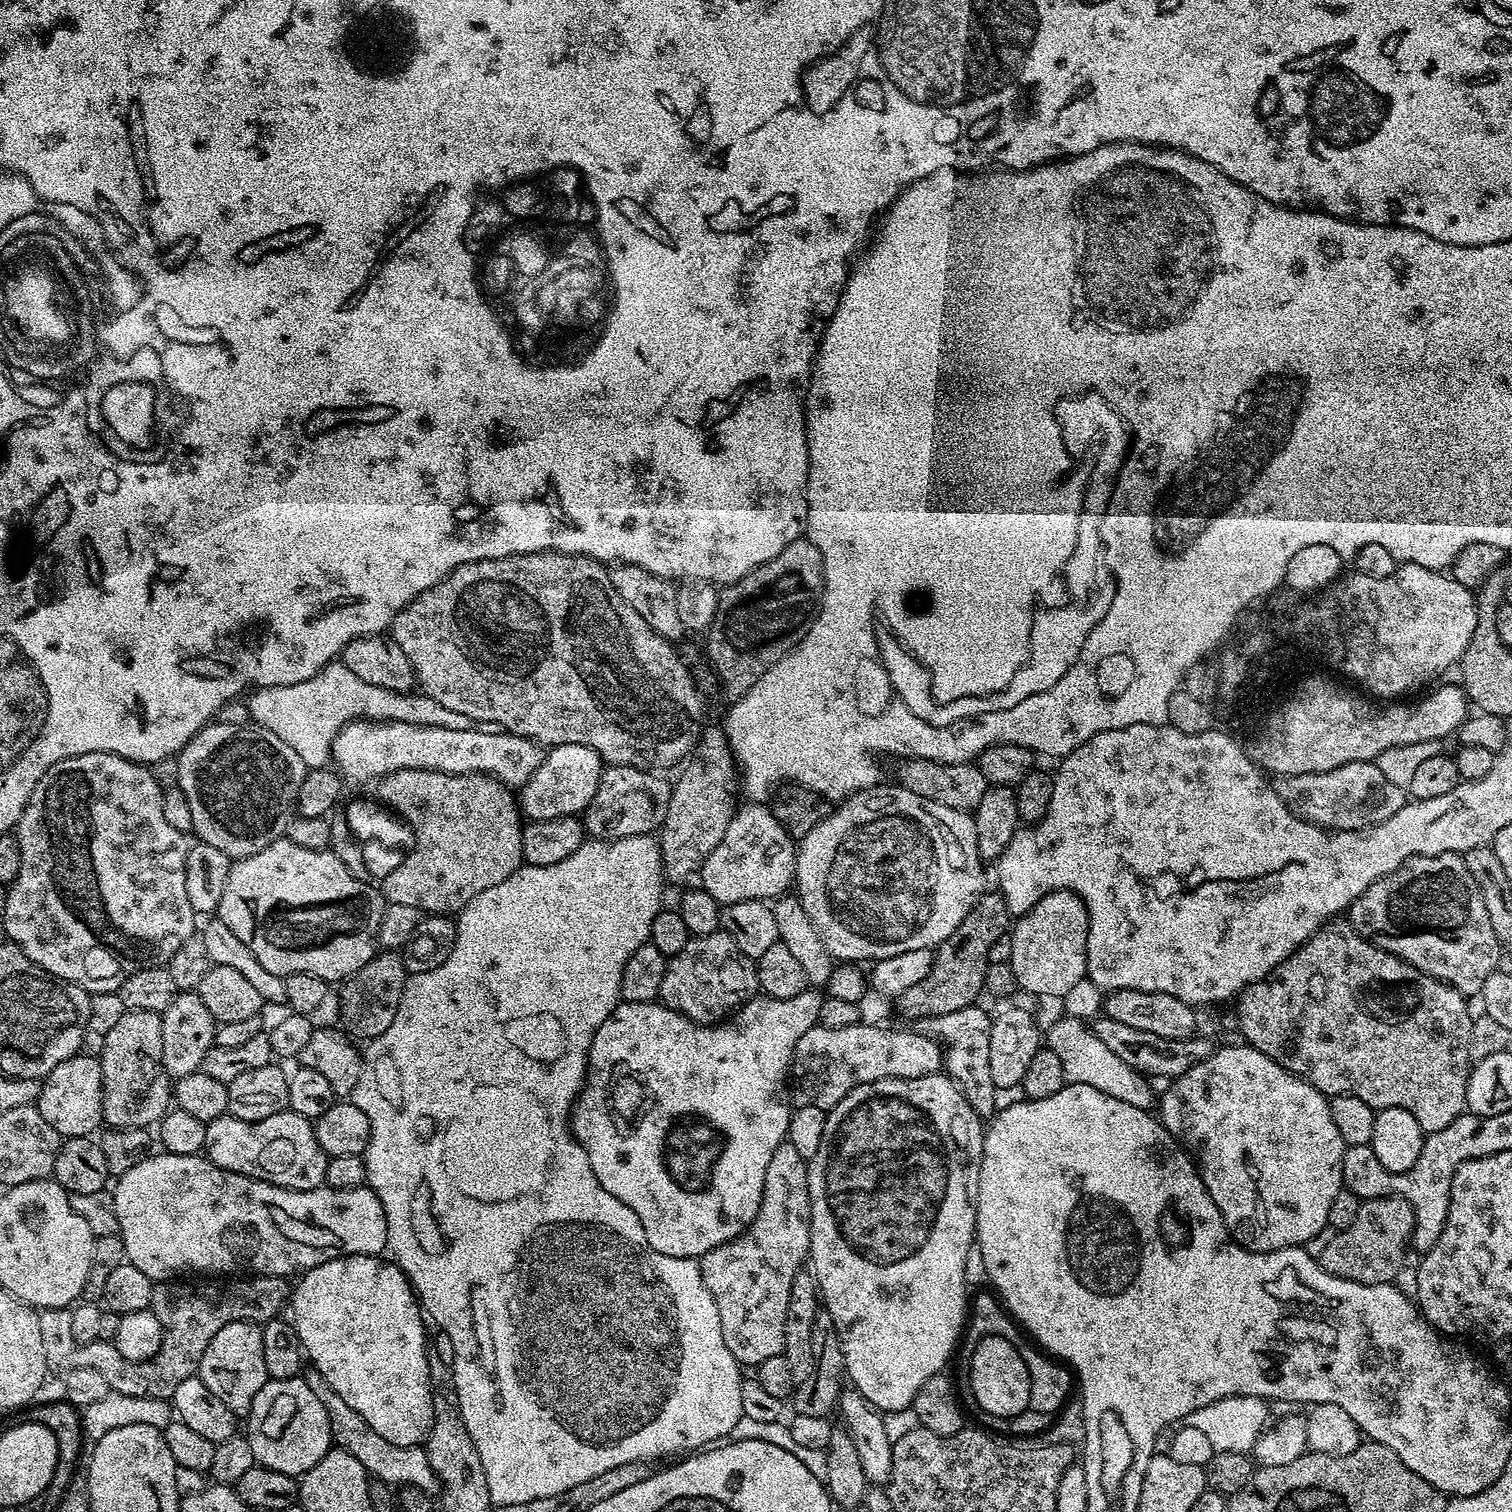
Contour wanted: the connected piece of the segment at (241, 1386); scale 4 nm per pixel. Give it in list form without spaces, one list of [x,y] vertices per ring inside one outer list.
[[[250,1320],[230,1322],[230,1326],[222,1326],[214,1338],[210,1338],[210,1346],[206,1346],[206,1354],[202,1354],[200,1380],[210,1386],[226,1406],[230,1406],[237,1414],[247,1413],[252,1407],[258,1390],[269,1380],[266,1359],[263,1353],[263,1327]]]

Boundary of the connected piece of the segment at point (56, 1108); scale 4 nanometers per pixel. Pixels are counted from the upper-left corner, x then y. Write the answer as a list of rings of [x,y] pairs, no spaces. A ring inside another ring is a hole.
[[[77,1054],[59,1063],[48,1077],[43,1079],[38,1088],[38,1107],[46,1119],[64,1138],[87,1137],[94,1134],[97,1126],[104,1119],[104,1087],[102,1086],[102,1070],[99,1057],[92,1054]]]

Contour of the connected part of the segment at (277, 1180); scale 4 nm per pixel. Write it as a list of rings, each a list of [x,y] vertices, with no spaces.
[[[291,1110],[270,1114],[270,1118],[255,1122],[239,1120],[227,1114],[211,1120],[203,1151],[219,1168],[243,1176],[261,1176],[279,1188],[305,1192],[325,1183],[324,1175],[320,1173],[320,1155],[324,1151],[322,1146],[318,1146],[313,1121]]]

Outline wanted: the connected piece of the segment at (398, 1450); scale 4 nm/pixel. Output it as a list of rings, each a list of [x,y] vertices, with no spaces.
[[[335,1394],[321,1395],[320,1401],[322,1406],[326,1406],[328,1419],[332,1422],[335,1447],[354,1454],[354,1458],[358,1458],[358,1462],[362,1462],[369,1477],[376,1479],[377,1476],[382,1483],[394,1484],[393,1486],[413,1484],[429,1494],[435,1493],[439,1489],[440,1480],[434,1474],[423,1447],[403,1448],[394,1446],[394,1442],[386,1442],[386,1438],[382,1438],[382,1434],[375,1432],[359,1414],[350,1410],[350,1406],[346,1406],[346,1402],[342,1402],[342,1398],[338,1398]]]

